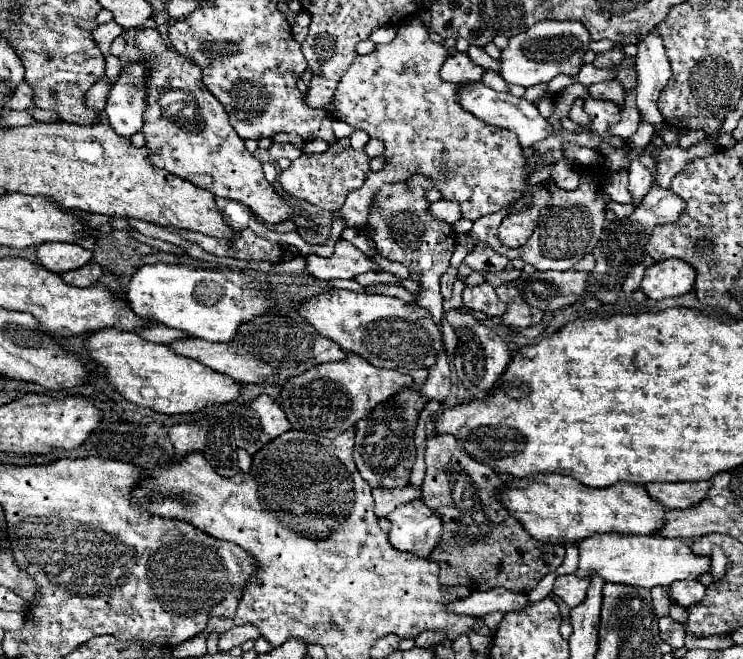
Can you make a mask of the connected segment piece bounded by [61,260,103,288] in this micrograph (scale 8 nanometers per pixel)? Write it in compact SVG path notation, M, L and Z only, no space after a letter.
M91 260L89 264L85 264L85 266L77 268L77 270L65 272L61 278L63 278L67 284L71 284L71 286L79 286L79 288L83 288L83 286L91 286L91 284L95 284L95 282L99 280L101 274L103 274L103 272L101 272L101 266L99 266L95 260Z

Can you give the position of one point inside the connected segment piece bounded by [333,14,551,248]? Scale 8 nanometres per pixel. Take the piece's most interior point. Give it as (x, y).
(395, 93)

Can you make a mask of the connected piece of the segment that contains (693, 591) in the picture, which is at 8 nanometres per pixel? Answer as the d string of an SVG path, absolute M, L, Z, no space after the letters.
M683 580L683 582L675 582L669 586L673 600L683 606L689 608L693 604L697 604L699 600L703 600L705 596L705 586L699 580Z

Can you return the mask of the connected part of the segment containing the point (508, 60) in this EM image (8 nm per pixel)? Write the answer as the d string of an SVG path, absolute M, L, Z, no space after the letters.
M543 20L539 24L533 24L527 32L517 34L509 40L509 46L503 50L503 58L501 58L501 76L507 84L519 84L525 88L535 84L547 84L557 74L577 76L583 66L585 38L589 50L591 38L585 24L581 22Z

